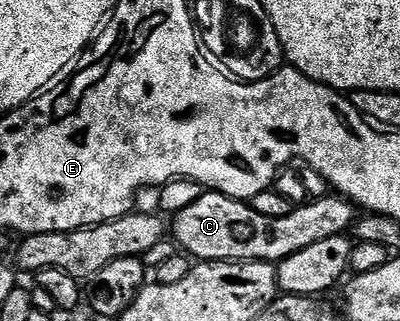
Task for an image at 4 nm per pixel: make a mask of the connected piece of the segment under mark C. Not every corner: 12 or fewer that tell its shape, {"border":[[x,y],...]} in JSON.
{"border":[[206,190],[172,216],[197,261],[276,265],[346,234],[358,208],[336,193],[262,217]]}

